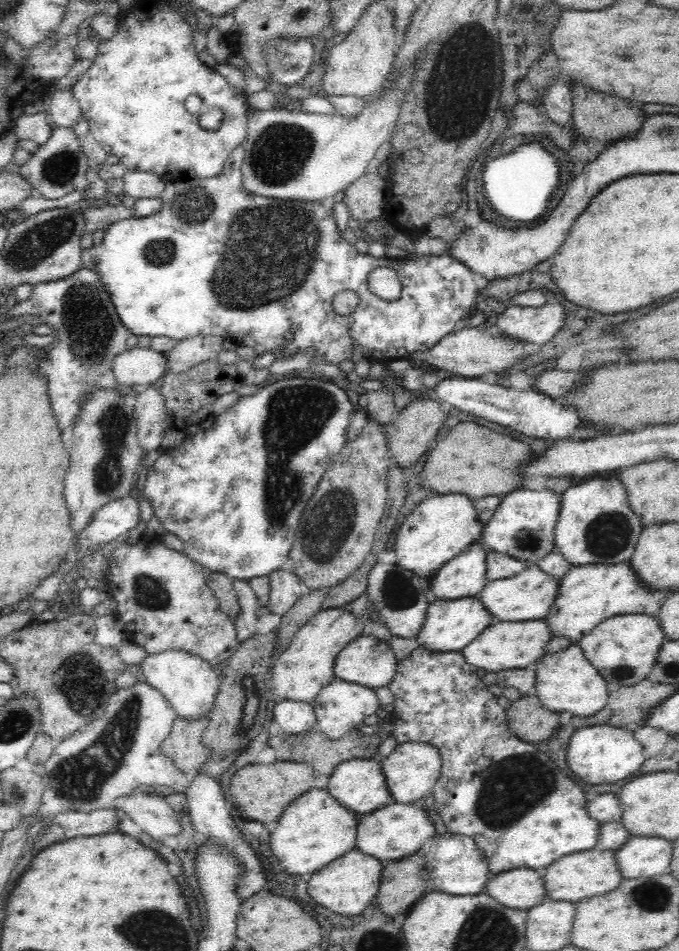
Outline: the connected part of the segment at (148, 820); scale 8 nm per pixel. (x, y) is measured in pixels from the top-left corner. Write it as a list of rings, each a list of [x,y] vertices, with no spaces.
[[[140,788],[113,800],[115,808],[122,808],[134,822],[154,840],[164,836],[178,836],[182,832],[181,814],[174,811],[160,794],[144,793]]]

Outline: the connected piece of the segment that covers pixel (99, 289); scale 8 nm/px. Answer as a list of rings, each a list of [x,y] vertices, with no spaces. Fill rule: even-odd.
[[[80,268],[75,274],[62,278],[62,280],[36,284],[32,288],[31,296],[26,300],[18,301],[7,314],[35,315],[43,320],[44,324],[49,324],[55,328],[55,339],[35,370],[37,370],[37,374],[47,380],[47,393],[51,409],[61,431],[73,426],[76,418],[80,416],[82,404],[86,402],[88,394],[92,394],[94,390],[115,390],[126,398],[130,398],[130,394],[132,395],[135,391],[135,389],[127,389],[126,386],[116,383],[112,372],[113,360],[122,352],[126,352],[126,340],[131,336],[131,332],[121,323],[120,317],[110,300],[110,295],[100,282],[98,275],[92,270]]]

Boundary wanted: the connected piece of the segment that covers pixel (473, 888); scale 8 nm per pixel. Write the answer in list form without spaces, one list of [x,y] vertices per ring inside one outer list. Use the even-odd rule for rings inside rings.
[[[435,834],[420,844],[420,852],[425,855],[425,866],[430,872],[430,890],[452,896],[468,896],[484,892],[488,882],[488,861],[486,860],[486,853],[480,850],[472,837]]]

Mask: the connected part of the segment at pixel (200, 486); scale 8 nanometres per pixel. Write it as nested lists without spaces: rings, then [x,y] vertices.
[[[297,377],[266,385],[266,388],[258,389],[256,394],[241,396],[232,408],[228,408],[221,415],[211,418],[196,434],[184,439],[180,447],[165,450],[153,467],[144,471],[146,482],[144,484],[144,496],[150,500],[153,515],[162,522],[162,526],[168,533],[176,535],[184,543],[183,553],[194,562],[212,572],[222,573],[241,581],[268,576],[270,572],[278,570],[289,557],[294,542],[294,534],[300,526],[303,510],[310,501],[310,496],[316,491],[320,479],[329,468],[331,460],[340,453],[341,448],[347,442],[346,428],[348,428],[355,410],[356,408],[352,406],[348,393],[336,383],[332,383],[330,379]]]

